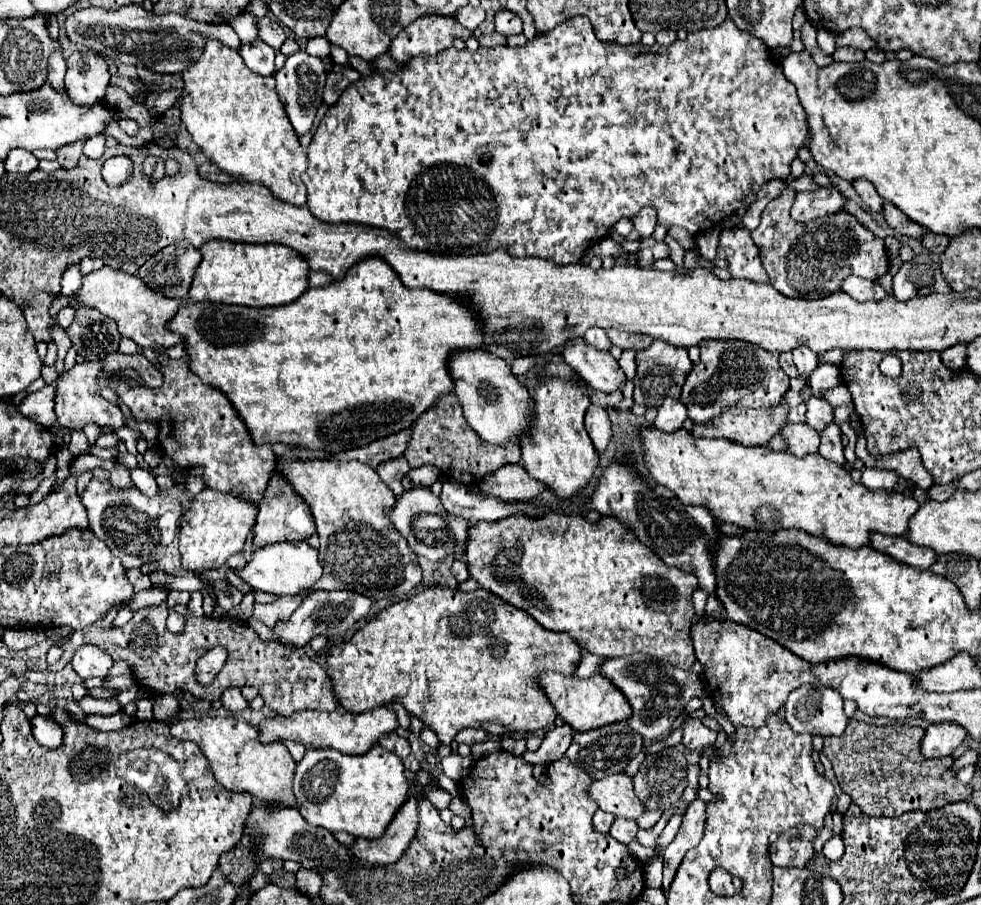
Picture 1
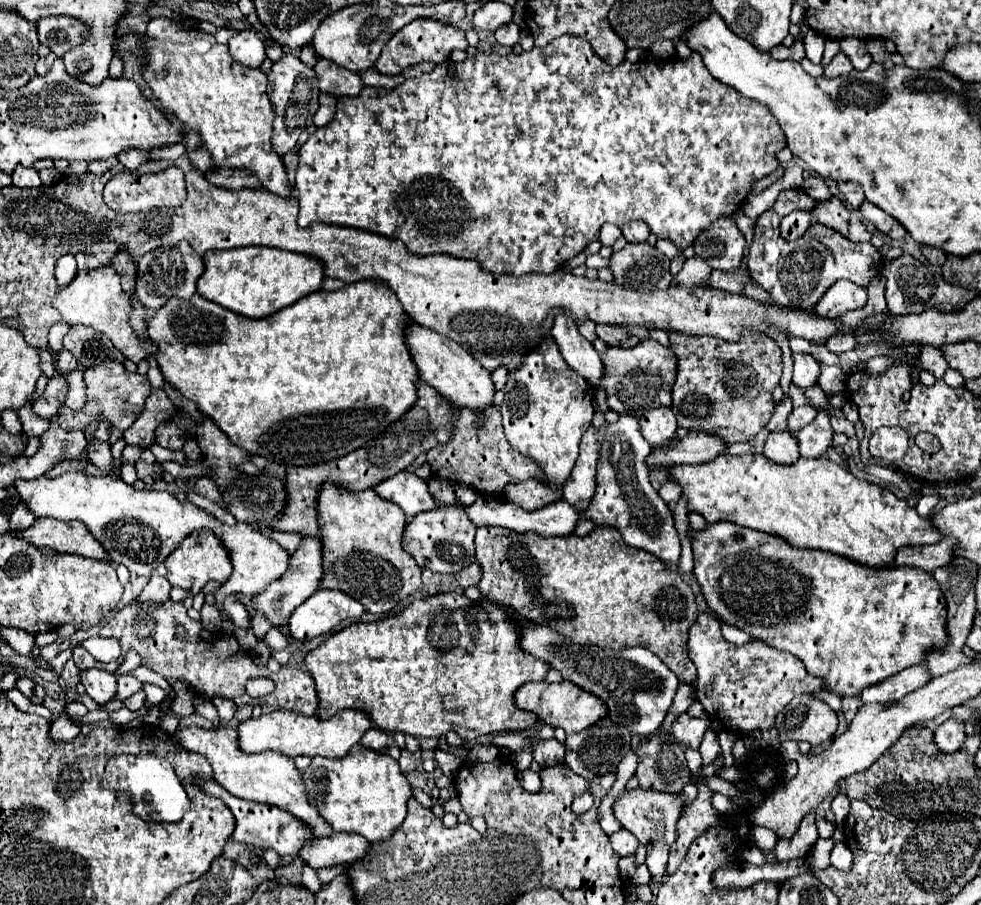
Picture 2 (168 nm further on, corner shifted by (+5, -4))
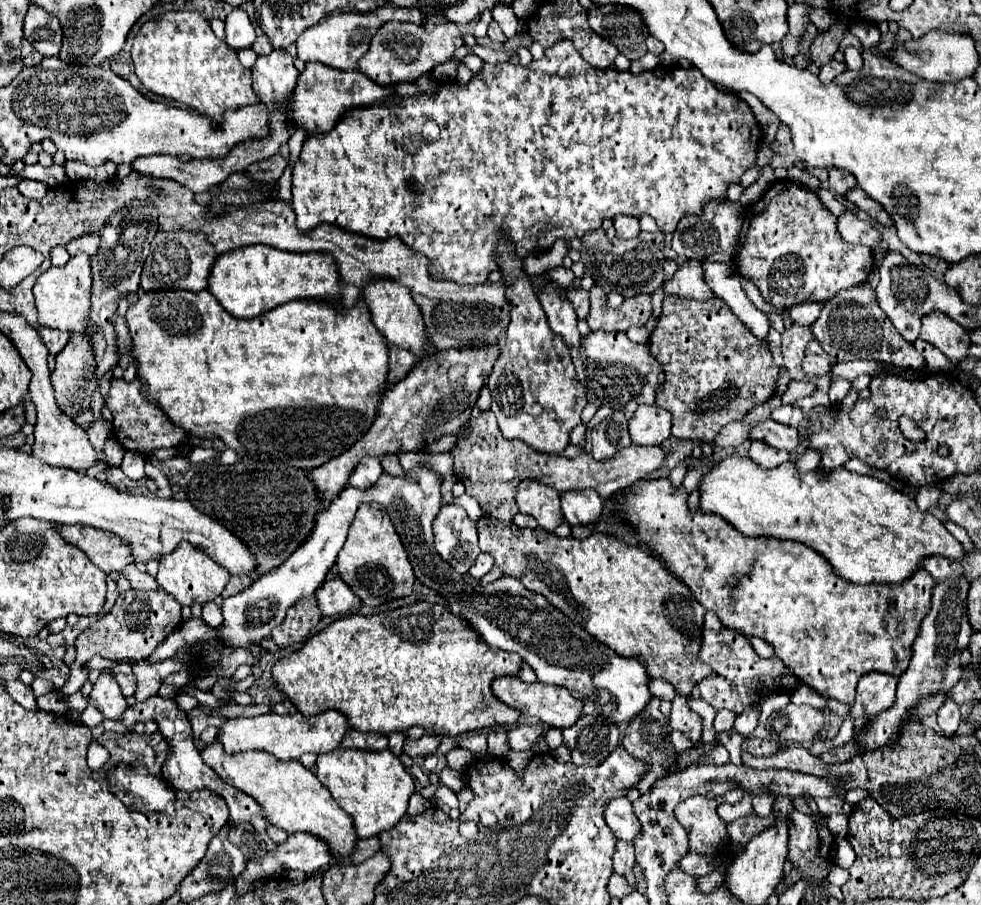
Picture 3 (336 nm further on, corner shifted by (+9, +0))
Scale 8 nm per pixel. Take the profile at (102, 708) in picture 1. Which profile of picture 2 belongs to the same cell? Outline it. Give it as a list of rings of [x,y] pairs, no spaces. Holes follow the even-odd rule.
[[[118,676],[118,700],[126,700],[128,696],[132,696],[134,692],[138,692],[142,688],[142,682],[138,682],[134,676]]]

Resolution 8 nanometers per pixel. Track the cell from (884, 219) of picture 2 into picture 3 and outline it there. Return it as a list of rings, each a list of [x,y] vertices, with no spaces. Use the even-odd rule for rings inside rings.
[[[854,188],[854,190],[846,192],[846,198],[848,198],[852,204],[856,204],[860,210],[864,210],[866,214],[870,214],[874,220],[878,220],[882,226],[892,226],[892,224],[894,224],[892,218],[886,214],[886,210],[884,210],[878,202],[874,202],[872,198],[868,198],[868,196],[864,194],[864,190]]]

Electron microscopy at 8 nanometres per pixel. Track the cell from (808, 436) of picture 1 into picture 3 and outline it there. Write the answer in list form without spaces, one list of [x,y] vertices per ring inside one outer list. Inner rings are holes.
[[[752,442],[748,456],[756,464],[760,464],[764,468],[776,468],[776,466],[780,466],[780,464],[790,460],[790,452],[786,452],[786,450],[772,450],[772,446],[764,446],[764,442]]]

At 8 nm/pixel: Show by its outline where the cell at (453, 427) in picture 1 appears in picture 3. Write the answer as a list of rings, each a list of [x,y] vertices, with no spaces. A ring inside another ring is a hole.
[[[492,410],[480,412],[478,418],[470,418],[468,426],[464,426],[458,434],[456,446],[448,452],[454,460],[454,476],[464,482],[466,494],[476,498],[484,514],[502,520],[504,524],[512,522],[512,516],[518,512],[514,492],[520,480],[534,478],[540,484],[546,484],[558,492],[576,490],[576,488],[594,488],[600,498],[610,498],[622,488],[642,480],[652,470],[660,468],[668,456],[662,446],[628,446],[620,450],[608,462],[596,462],[588,452],[570,460],[558,454],[542,454],[532,450],[528,444],[520,440],[506,440],[500,430],[496,416]]]

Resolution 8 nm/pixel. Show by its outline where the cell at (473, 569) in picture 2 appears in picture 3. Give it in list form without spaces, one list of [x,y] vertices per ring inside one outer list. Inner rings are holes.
[[[480,554],[474,562],[474,566],[468,570],[468,574],[472,578],[482,578],[484,574],[488,574],[492,570],[492,566],[494,566],[494,558],[490,554]]]

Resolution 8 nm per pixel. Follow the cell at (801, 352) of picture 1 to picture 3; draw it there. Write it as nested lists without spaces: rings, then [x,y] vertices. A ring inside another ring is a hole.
[[[806,354],[802,360],[802,370],[810,378],[824,376],[826,372],[830,372],[830,360],[826,360],[824,356],[818,356],[818,354]]]

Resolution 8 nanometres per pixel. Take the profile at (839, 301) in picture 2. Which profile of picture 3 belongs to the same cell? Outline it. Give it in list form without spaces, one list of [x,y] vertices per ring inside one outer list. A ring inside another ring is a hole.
[[[810,302],[810,304],[796,304],[790,308],[790,318],[796,324],[808,326],[812,322],[816,322],[816,318],[820,316],[820,310],[824,308],[824,302]]]

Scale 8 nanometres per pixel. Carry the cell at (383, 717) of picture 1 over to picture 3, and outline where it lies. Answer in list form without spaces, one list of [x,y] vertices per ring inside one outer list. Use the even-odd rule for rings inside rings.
[[[324,710],[310,718],[306,718],[300,712],[282,714],[282,716],[268,712],[268,714],[254,716],[254,718],[228,720],[218,730],[218,740],[222,742],[228,754],[246,752],[246,750],[264,750],[268,754],[274,754],[280,760],[298,760],[306,752],[324,754],[324,752],[336,750],[348,730],[350,726],[344,722],[344,714],[340,714],[340,710]]]

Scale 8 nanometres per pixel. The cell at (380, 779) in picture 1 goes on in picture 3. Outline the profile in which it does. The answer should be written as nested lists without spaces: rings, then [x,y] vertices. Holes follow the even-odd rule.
[[[336,748],[318,756],[316,776],[332,792],[338,806],[352,818],[358,838],[372,838],[392,830],[392,826],[396,826],[396,822],[406,814],[408,800],[414,794],[412,776],[390,750],[368,752]]]

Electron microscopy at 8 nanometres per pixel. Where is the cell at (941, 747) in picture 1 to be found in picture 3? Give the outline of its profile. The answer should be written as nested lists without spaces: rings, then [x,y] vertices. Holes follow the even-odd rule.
[[[948,698],[942,704],[942,708],[938,710],[938,726],[942,728],[942,734],[946,738],[952,738],[960,726],[960,722],[962,722],[960,720],[960,708],[952,698]]]

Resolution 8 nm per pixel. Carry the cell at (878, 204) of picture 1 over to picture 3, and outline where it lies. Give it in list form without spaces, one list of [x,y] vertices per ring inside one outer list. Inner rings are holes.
[[[830,170],[830,190],[844,196],[848,190],[852,190],[856,186],[856,178],[852,178],[852,174],[844,172],[844,170]]]

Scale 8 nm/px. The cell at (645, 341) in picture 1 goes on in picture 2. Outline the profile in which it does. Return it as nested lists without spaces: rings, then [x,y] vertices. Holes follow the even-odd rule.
[[[596,326],[596,334],[608,346],[620,346],[620,342],[628,336],[648,338],[648,330],[642,326]]]

